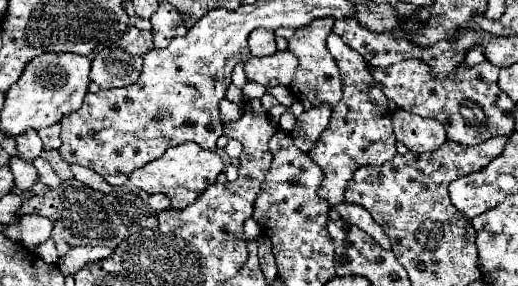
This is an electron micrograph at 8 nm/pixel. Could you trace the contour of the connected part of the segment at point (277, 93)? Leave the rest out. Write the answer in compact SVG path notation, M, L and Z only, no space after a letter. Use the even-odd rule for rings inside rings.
M277 51L275 55L269 57L251 57L245 63L245 73L249 81L265 85L267 93L273 95L281 105L291 107L293 95L287 89L287 85L291 83L297 65L299 61L291 51Z

